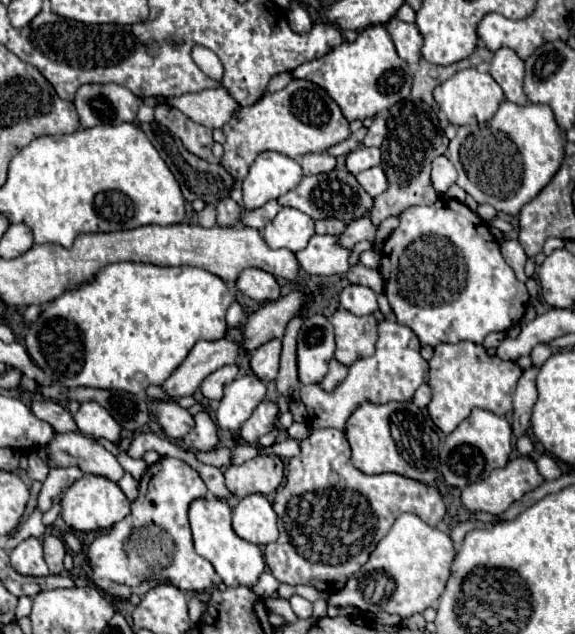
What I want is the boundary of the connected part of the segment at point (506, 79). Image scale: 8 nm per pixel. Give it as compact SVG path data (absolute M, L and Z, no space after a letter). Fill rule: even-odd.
M507 47L499 49L493 55L489 73L503 89L507 101L517 103L517 105L529 103L529 99L523 91L523 61L517 57L517 53L513 49L507 49Z

